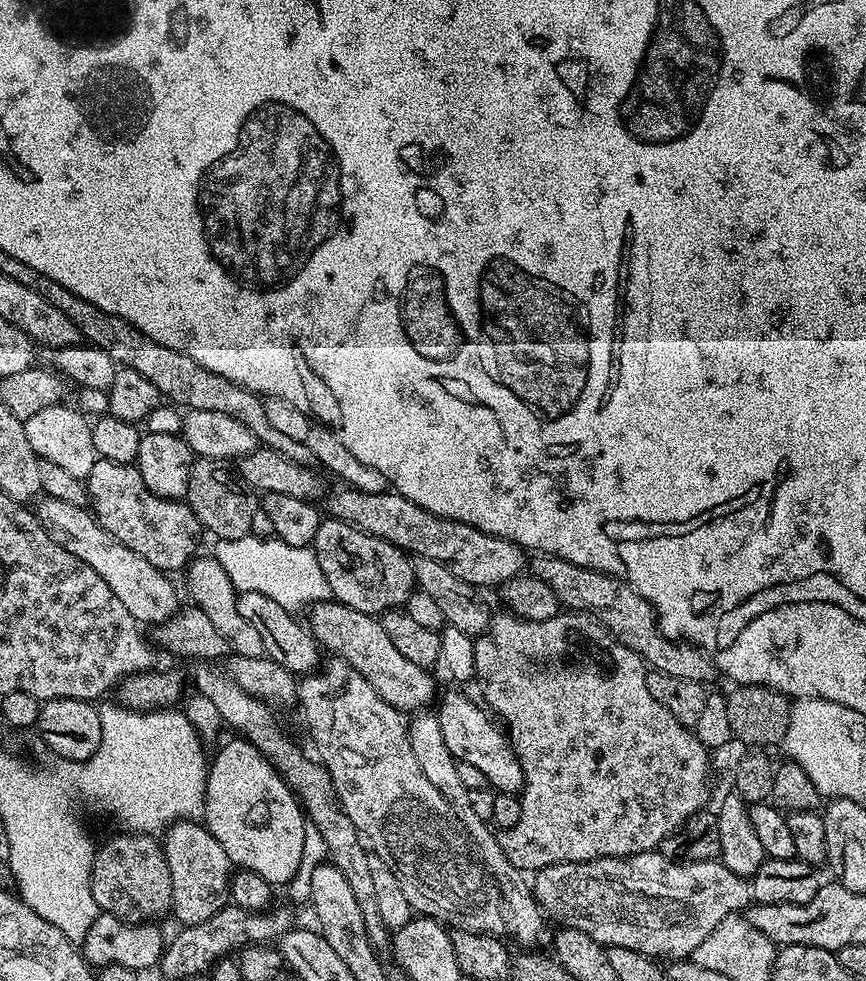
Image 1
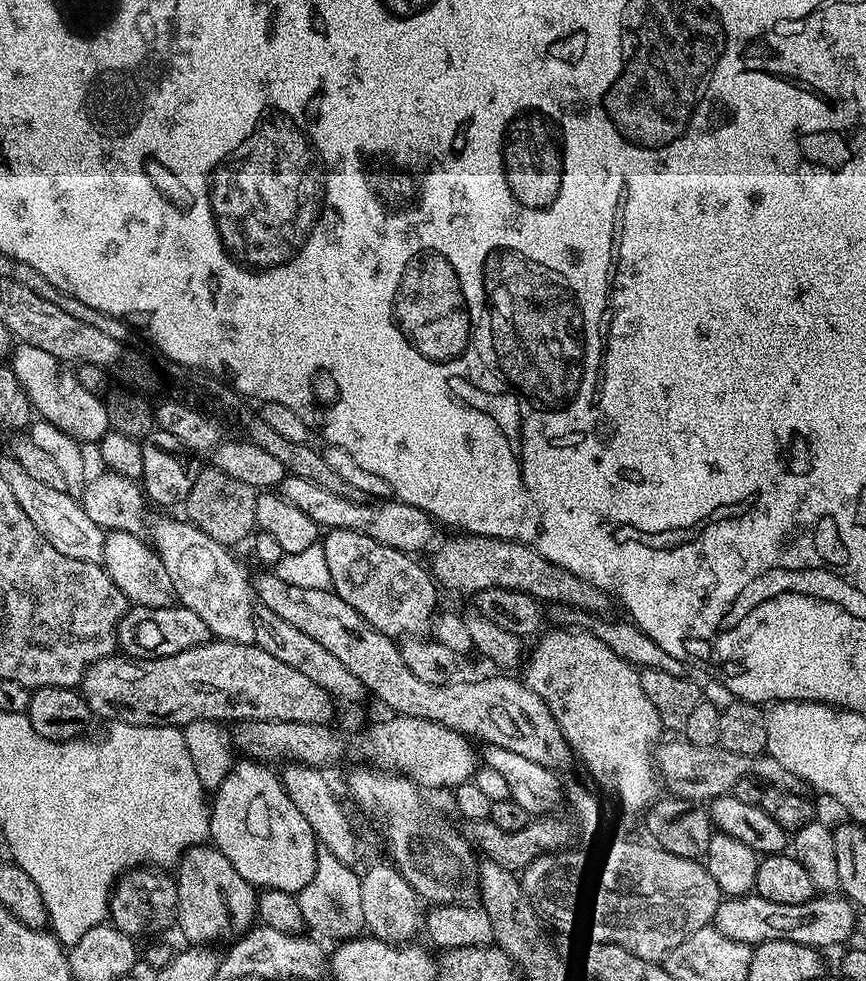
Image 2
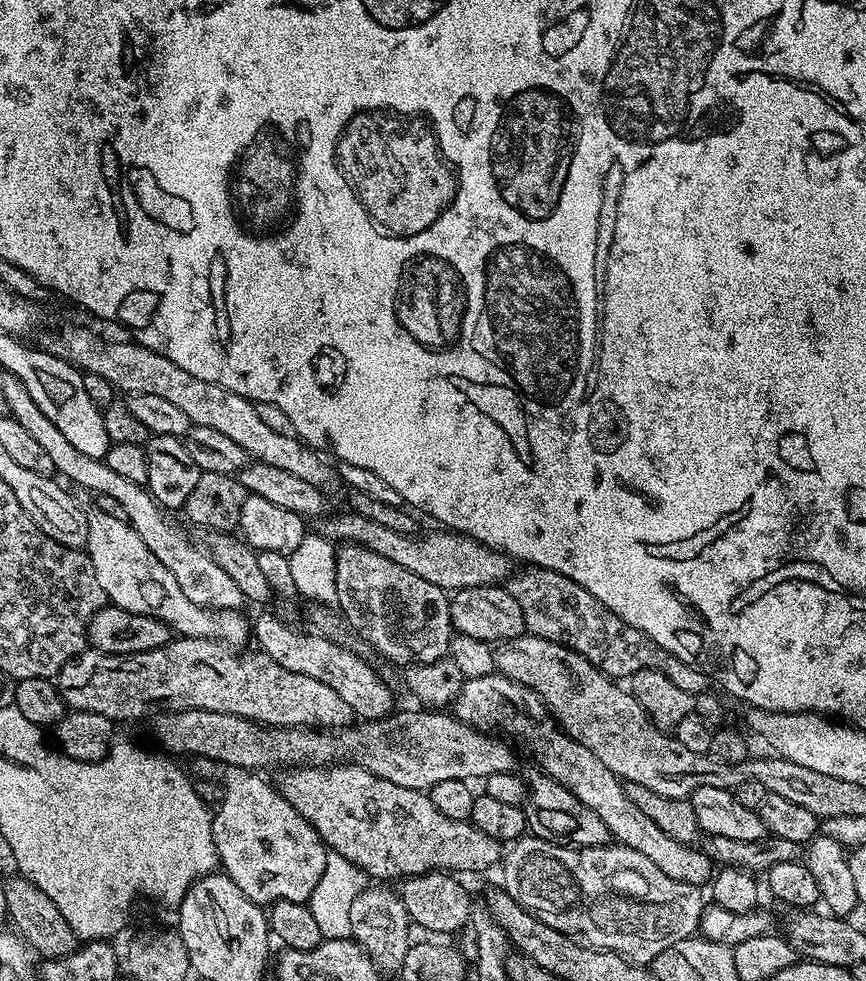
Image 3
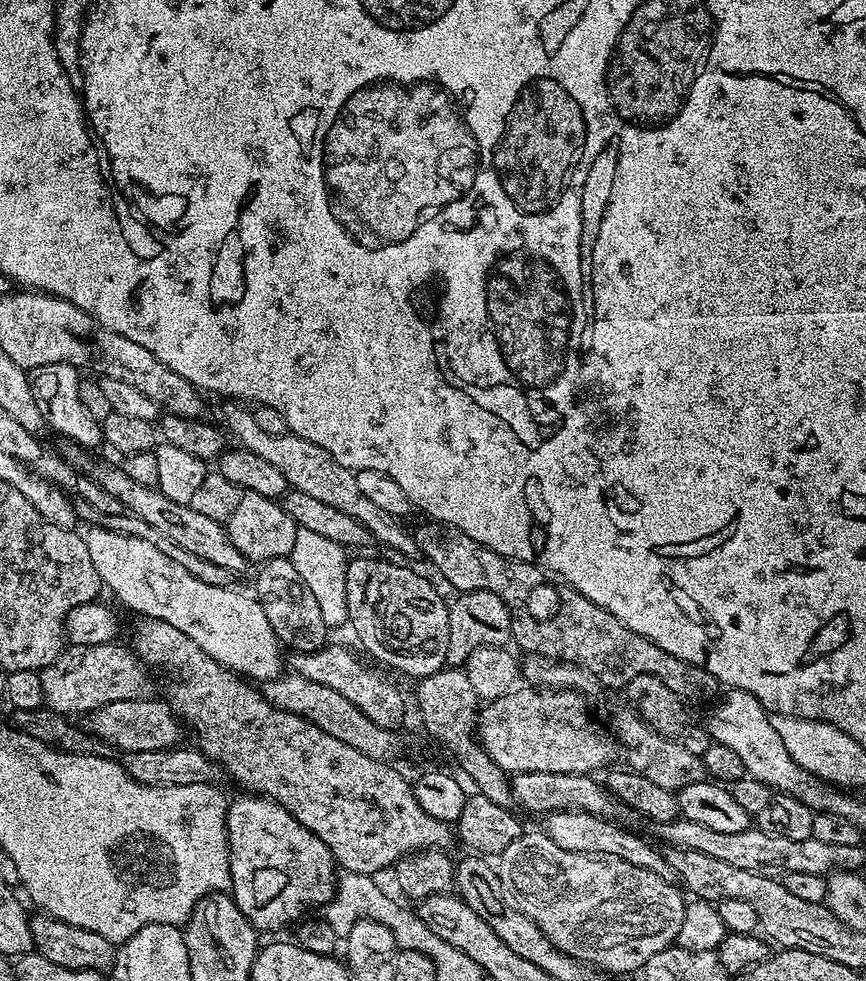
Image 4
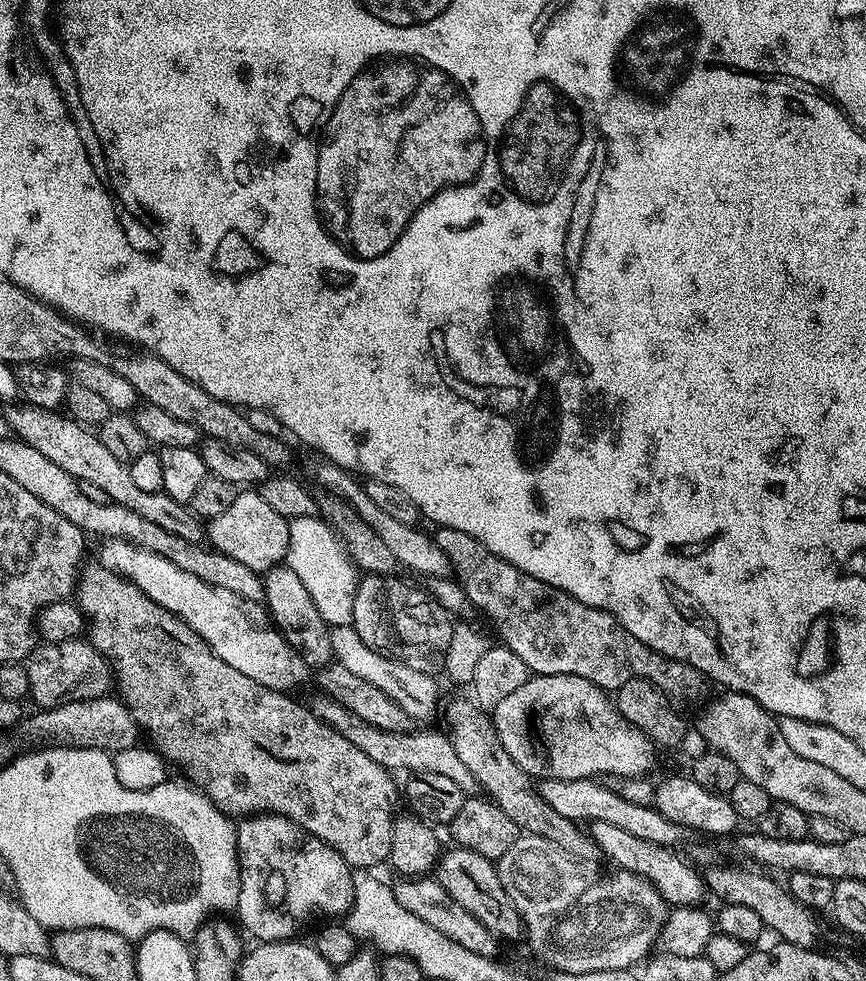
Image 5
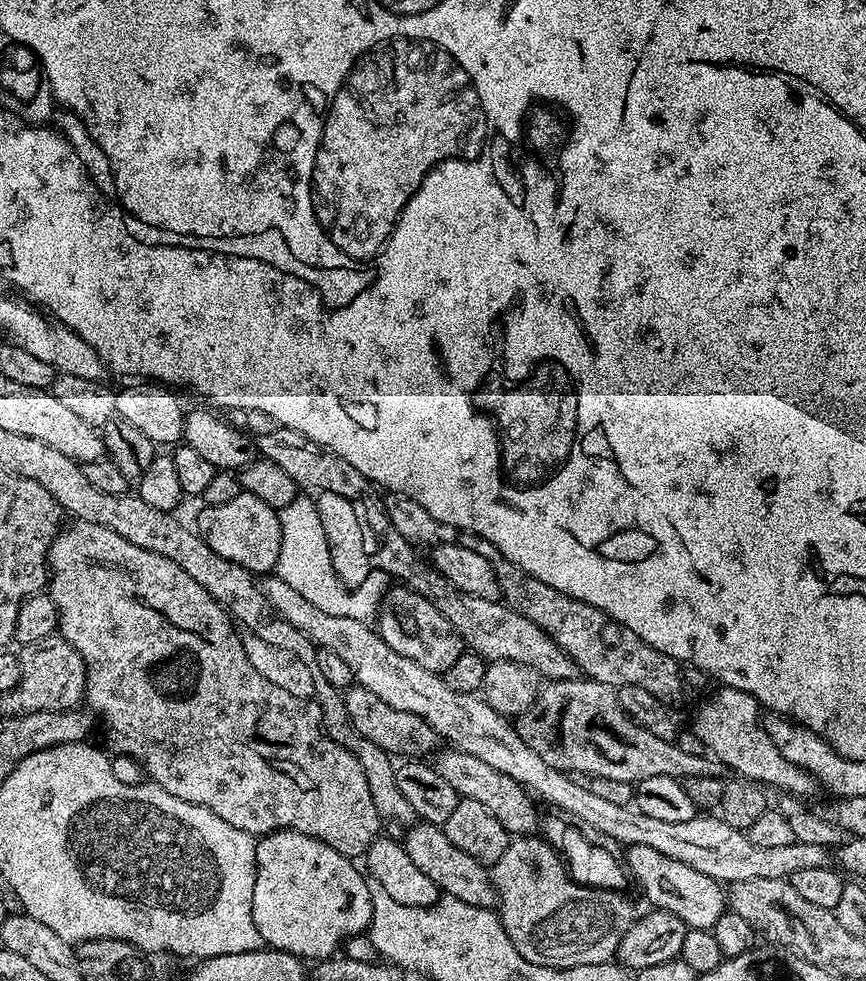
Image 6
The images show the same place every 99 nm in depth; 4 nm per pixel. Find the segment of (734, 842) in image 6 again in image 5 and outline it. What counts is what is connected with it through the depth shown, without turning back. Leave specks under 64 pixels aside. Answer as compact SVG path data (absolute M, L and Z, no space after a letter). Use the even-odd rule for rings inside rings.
M341 624L331 629L333 640L333 654L335 663L346 666L350 674L370 682L370 686L378 686L386 698L398 702L402 710L413 721L428 720L436 712L436 699L440 696L440 688L430 673L424 672L423 667L415 664L404 664L402 661L385 654L383 651L366 646L362 638L358 638L356 629L351 624Z

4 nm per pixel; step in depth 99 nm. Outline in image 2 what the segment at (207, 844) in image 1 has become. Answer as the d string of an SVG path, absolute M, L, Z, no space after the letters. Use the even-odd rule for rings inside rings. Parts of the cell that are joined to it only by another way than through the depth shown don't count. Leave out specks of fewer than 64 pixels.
M207 843L197 844L195 848L187 848L180 863L175 865L174 879L178 890L176 903L175 927L185 936L192 946L208 946L221 936L225 942L241 937L253 927L257 919L256 898L257 889L216 847Z

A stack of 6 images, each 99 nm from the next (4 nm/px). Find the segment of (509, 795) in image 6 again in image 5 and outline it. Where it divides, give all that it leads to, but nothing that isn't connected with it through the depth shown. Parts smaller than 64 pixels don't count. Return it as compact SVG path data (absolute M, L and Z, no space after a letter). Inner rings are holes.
M320 698L320 701L314 704L314 711L324 723L330 725L338 734L342 734L342 738L350 738L350 742L354 742L354 746L358 746L358 750L362 750L362 754L366 754L366 758L370 758L370 762L378 762L378 766L388 769L393 774L399 774L400 771L404 771L404 774L413 772L439 774L452 779L457 786L462 786L462 790L466 794L477 791L478 783L474 774L462 762L462 758L458 758L452 745L452 739L443 731L391 732L390 730L378 730L376 726L362 722L362 718L358 718L358 714L346 710L346 706L327 698Z

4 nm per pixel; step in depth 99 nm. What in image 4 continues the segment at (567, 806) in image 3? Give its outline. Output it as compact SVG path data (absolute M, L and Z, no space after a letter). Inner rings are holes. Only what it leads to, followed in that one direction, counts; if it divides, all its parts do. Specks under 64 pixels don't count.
M549 812L543 817L543 820L543 831L554 842L558 842L558 846L562 846L562 850L614 854L614 858L622 858L633 866L642 866L642 870L654 870L654 874L658 874L662 878L673 879L674 873L671 866L664 861L663 853L647 844L638 833L624 828L628 826L615 819L605 820L584 812Z

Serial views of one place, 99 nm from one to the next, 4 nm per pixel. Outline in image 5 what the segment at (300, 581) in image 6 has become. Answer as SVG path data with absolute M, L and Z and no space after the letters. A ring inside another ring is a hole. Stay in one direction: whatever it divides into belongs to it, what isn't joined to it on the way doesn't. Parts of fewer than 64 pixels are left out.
M319 515L294 518L288 522L288 529L290 542L286 566L298 574L299 581L306 586L307 593L329 626L351 624L352 607L356 601L356 589L360 586L361 577L336 529Z

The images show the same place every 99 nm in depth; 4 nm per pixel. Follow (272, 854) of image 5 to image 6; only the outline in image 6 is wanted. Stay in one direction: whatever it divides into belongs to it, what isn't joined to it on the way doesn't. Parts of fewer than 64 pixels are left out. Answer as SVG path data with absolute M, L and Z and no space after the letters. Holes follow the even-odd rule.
M272 832L259 837L256 846L256 882L252 913L261 941L277 952L289 952L305 962L326 960L337 955L338 949L351 936L367 933L372 920L372 903L365 873L355 868L347 856L338 854L326 842L301 832Z

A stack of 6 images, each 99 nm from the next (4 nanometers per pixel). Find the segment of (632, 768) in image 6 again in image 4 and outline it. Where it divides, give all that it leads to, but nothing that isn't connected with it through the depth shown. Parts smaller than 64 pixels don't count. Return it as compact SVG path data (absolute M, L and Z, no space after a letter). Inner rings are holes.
M517 687L497 700L487 701L478 712L478 739L484 752L506 774L532 771L550 771L553 774L596 774L607 760L618 753L615 739L606 735L605 729L592 721L588 704L583 695L571 688Z

